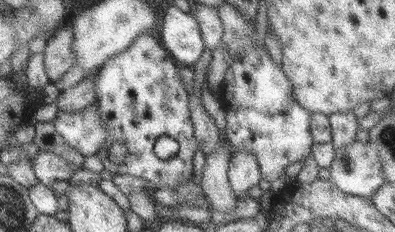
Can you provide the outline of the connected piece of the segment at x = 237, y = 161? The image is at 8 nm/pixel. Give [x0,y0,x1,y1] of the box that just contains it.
[228,149,263,195]

